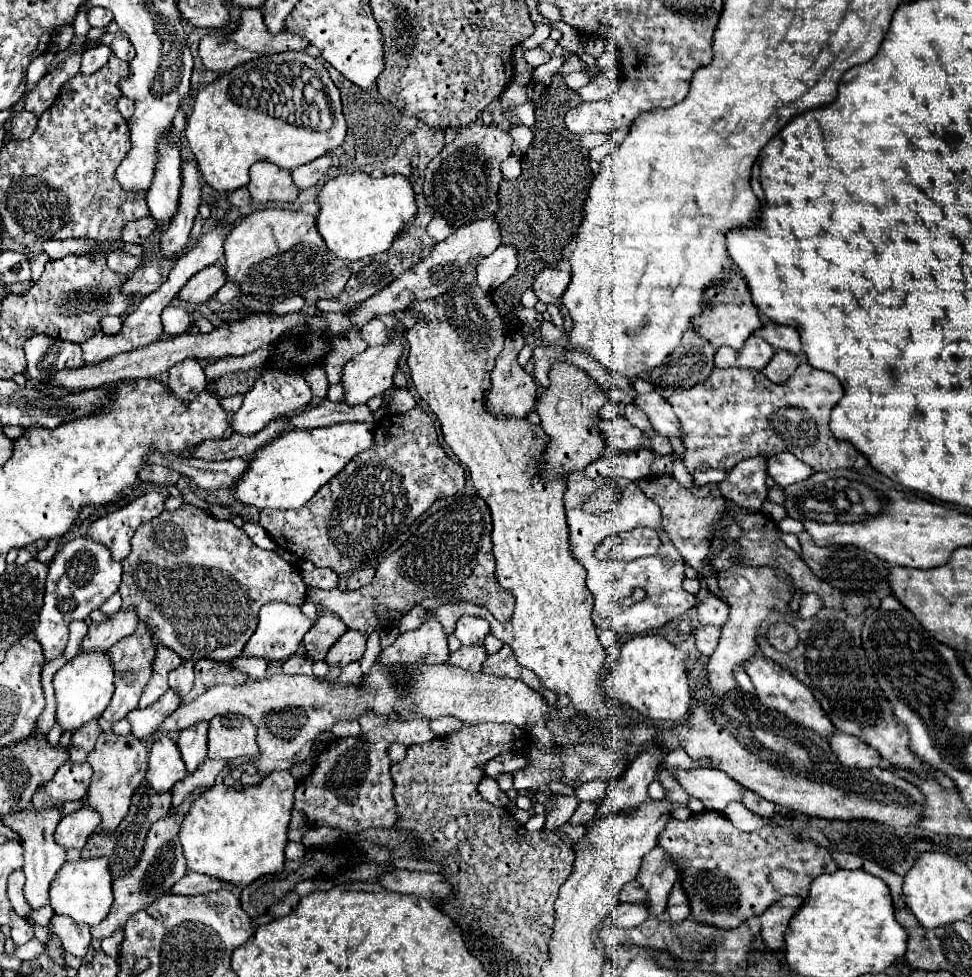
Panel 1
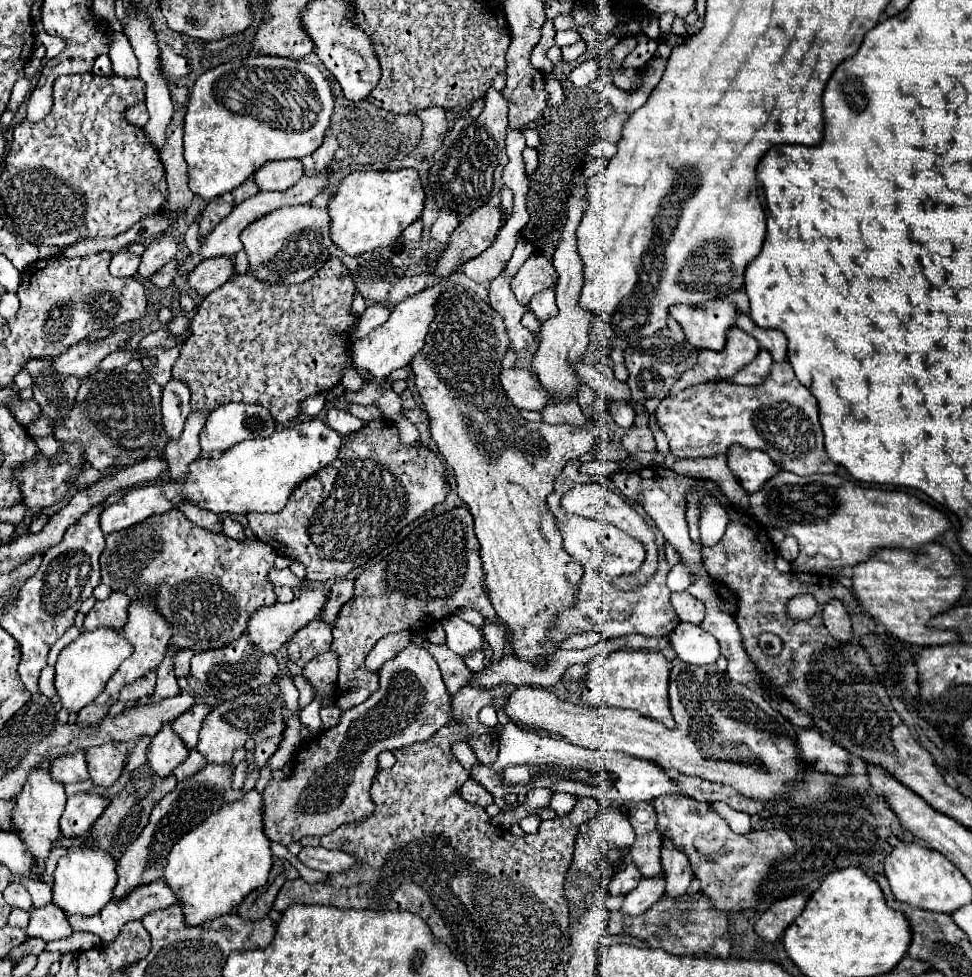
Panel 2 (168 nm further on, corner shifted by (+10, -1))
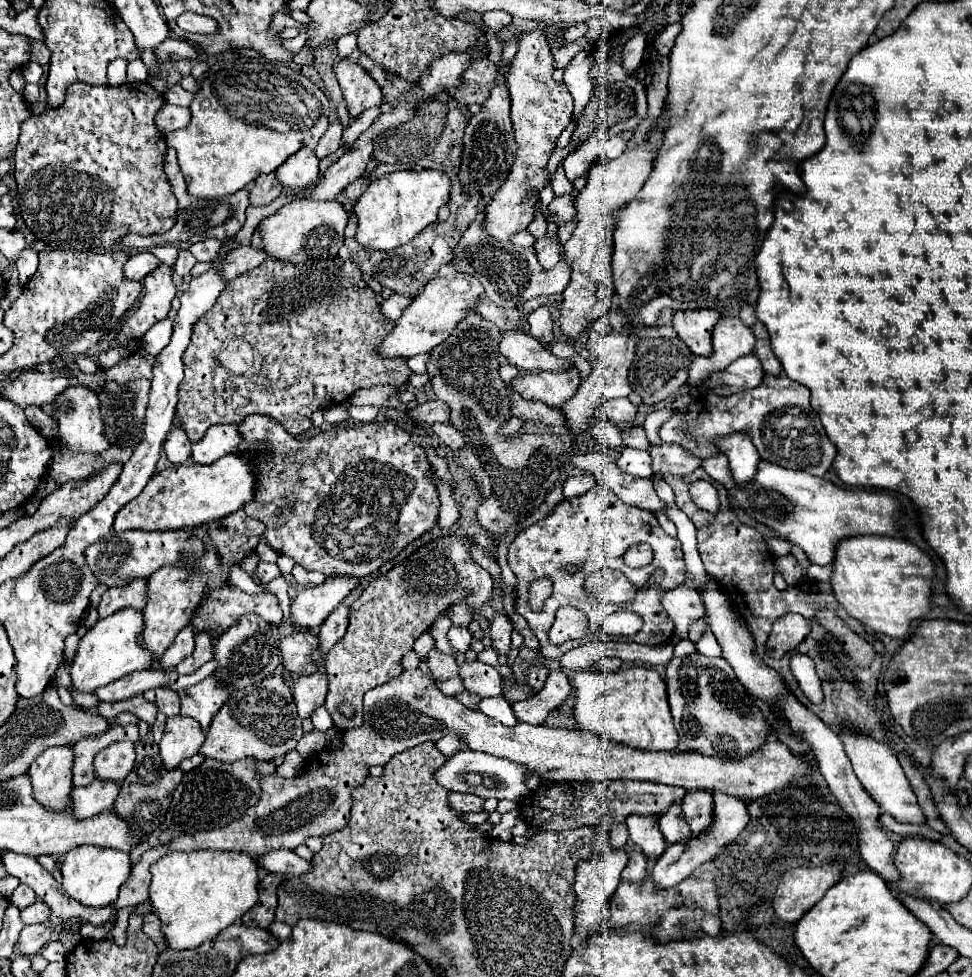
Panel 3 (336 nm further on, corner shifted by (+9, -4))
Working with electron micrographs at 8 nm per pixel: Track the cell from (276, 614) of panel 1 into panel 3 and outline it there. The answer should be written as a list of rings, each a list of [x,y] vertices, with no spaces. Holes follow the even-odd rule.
[[[335,577],[327,579],[323,585],[303,589],[291,603],[291,631],[319,627],[357,583],[359,579],[353,577]]]

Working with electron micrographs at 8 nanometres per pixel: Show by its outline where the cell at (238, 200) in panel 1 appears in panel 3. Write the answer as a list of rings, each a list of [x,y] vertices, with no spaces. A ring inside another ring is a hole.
[[[261,175],[257,177],[251,187],[249,187],[249,201],[251,205],[269,205],[277,195],[281,195],[279,181],[275,179],[275,175]]]

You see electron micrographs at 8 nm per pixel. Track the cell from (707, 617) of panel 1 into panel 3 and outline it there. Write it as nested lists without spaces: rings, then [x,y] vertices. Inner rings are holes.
[[[685,583],[665,593],[663,607],[675,623],[675,629],[677,629],[675,637],[687,637],[689,627],[697,619],[705,617],[705,605],[699,593],[691,585],[685,585]]]

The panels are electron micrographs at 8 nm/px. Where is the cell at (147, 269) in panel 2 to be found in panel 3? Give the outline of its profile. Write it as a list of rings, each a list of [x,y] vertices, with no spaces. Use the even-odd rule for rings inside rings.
[[[163,263],[145,277],[145,281],[143,281],[145,295],[143,295],[139,307],[133,311],[133,315],[121,325],[111,347],[117,347],[125,341],[139,341],[153,323],[167,317],[167,313],[171,309],[171,301],[177,293],[171,273],[173,273],[173,269]]]

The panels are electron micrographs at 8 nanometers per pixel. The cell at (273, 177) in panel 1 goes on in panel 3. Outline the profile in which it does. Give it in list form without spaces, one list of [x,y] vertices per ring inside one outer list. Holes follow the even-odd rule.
[[[299,149],[275,171],[275,177],[287,189],[307,187],[319,179],[319,159],[311,149]]]

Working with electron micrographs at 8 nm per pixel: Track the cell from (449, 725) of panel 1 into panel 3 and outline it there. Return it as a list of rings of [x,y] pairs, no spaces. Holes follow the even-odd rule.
[[[431,649],[427,657],[429,657],[427,663],[429,663],[431,675],[435,681],[447,681],[447,679],[459,675],[459,665],[453,655],[445,655],[437,649]]]

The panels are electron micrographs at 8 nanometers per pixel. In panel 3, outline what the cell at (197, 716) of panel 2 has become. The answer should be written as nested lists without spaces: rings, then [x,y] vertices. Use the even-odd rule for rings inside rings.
[[[213,675],[203,679],[201,683],[179,691],[179,699],[181,699],[181,717],[191,717],[195,719],[201,729],[205,731],[213,719],[213,715],[221,709],[221,705],[227,699],[227,689],[223,689],[221,685],[215,685]]]

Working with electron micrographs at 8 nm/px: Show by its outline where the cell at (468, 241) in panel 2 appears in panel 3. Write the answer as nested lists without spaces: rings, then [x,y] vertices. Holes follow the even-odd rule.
[[[541,29],[527,31],[519,37],[519,51],[515,59],[511,61],[511,67],[507,71],[507,91],[511,97],[511,121],[513,121],[513,131],[515,131],[515,141],[517,141],[517,151],[515,151],[515,163],[511,167],[511,173],[503,187],[495,193],[495,197],[485,205],[485,221],[483,229],[487,235],[495,237],[497,241],[509,241],[509,237],[515,231],[527,229],[527,225],[533,219],[535,213],[535,203],[539,201],[539,191],[551,181],[551,175],[547,173],[545,165],[549,161],[549,155],[555,147],[555,139],[561,135],[561,131],[571,123],[573,119],[573,97],[569,95],[567,87],[563,83],[555,83],[551,79],[553,75],[553,57],[549,53],[545,33]]]

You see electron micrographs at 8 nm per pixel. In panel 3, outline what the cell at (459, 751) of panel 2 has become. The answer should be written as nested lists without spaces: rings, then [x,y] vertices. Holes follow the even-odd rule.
[[[443,737],[441,741],[435,743],[435,747],[445,755],[445,757],[451,757],[453,753],[457,753],[461,749],[461,741],[459,737]]]

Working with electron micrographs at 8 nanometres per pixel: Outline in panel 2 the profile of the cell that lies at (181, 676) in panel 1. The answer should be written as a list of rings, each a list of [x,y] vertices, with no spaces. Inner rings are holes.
[[[178,650],[178,654],[174,656],[174,672],[176,672],[176,676],[188,676],[192,656],[194,656],[194,650]]]

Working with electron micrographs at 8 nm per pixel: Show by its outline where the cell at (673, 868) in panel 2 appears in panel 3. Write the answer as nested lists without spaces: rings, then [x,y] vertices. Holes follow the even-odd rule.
[[[679,803],[671,805],[661,817],[659,817],[659,829],[665,837],[667,845],[685,845],[691,839],[691,829],[687,829],[687,823],[683,821],[683,815],[679,813]]]

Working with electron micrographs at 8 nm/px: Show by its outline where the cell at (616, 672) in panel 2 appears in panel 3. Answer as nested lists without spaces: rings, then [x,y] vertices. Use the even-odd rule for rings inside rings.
[[[627,667],[615,673],[577,671],[573,679],[573,715],[581,729],[595,731],[607,741],[627,743],[645,751],[677,749],[677,731],[669,713],[663,677],[651,667]]]

